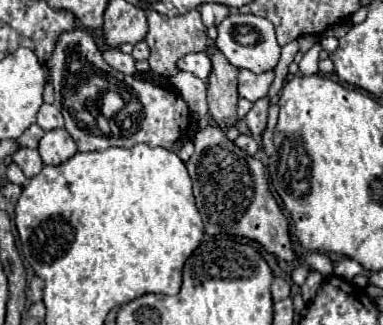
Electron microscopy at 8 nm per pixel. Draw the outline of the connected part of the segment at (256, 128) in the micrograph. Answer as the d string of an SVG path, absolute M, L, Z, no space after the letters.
M266 96L266 98L260 98L258 102L254 102L252 110L250 110L250 112L246 114L246 118L244 118L254 138L260 138L260 134L262 134L264 128L266 128L268 106L270 106L270 98L268 98L268 96Z

